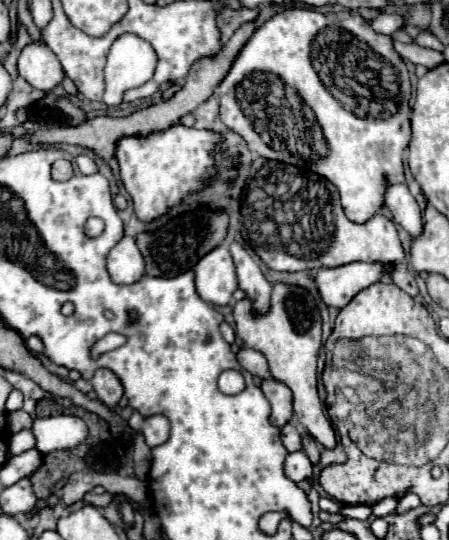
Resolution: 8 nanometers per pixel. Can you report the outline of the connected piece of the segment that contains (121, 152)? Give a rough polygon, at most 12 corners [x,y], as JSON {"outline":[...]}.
{"outline":[[186,126],[124,138],[120,178],[140,220],[214,170],[222,138]]}

